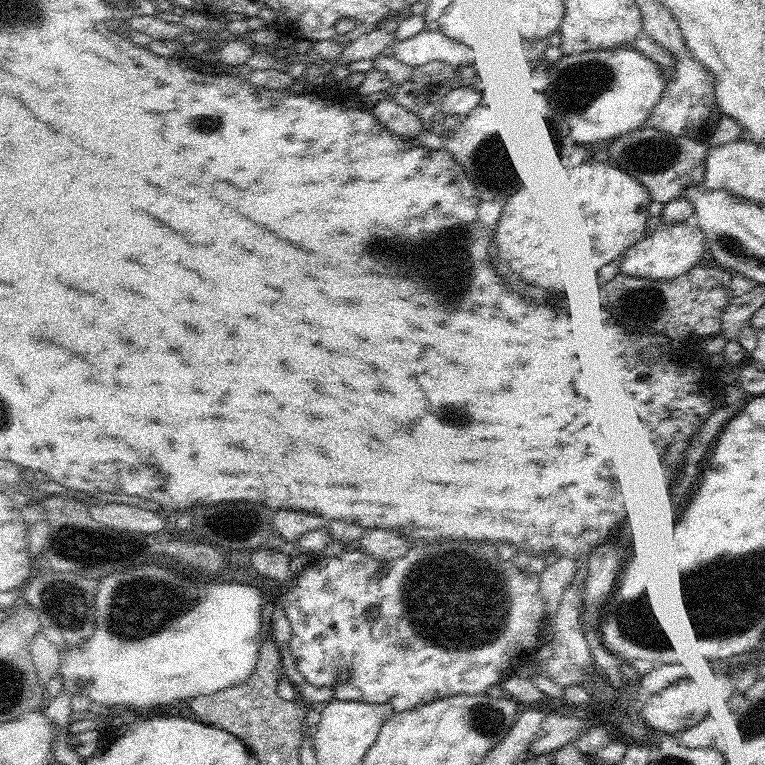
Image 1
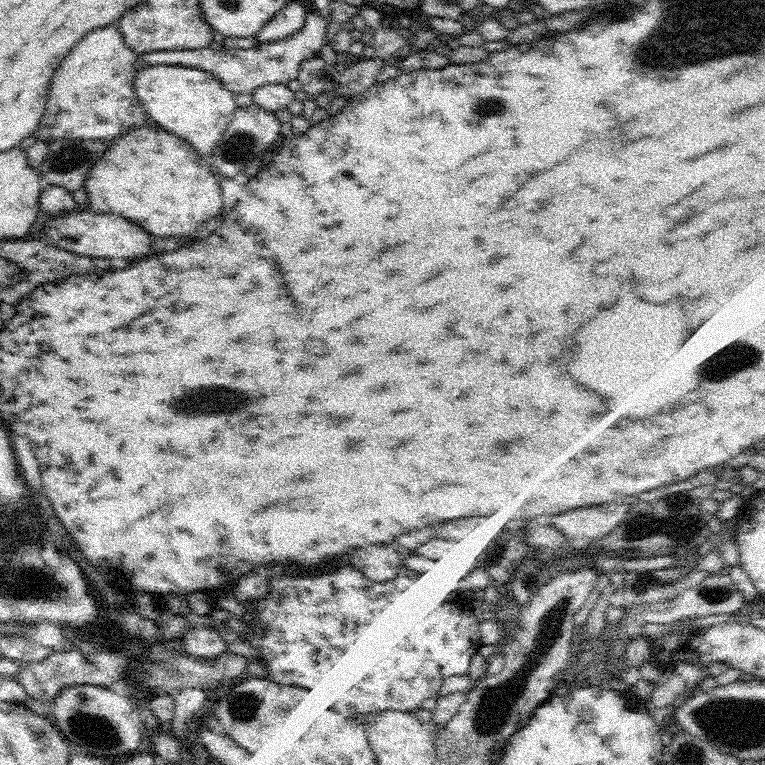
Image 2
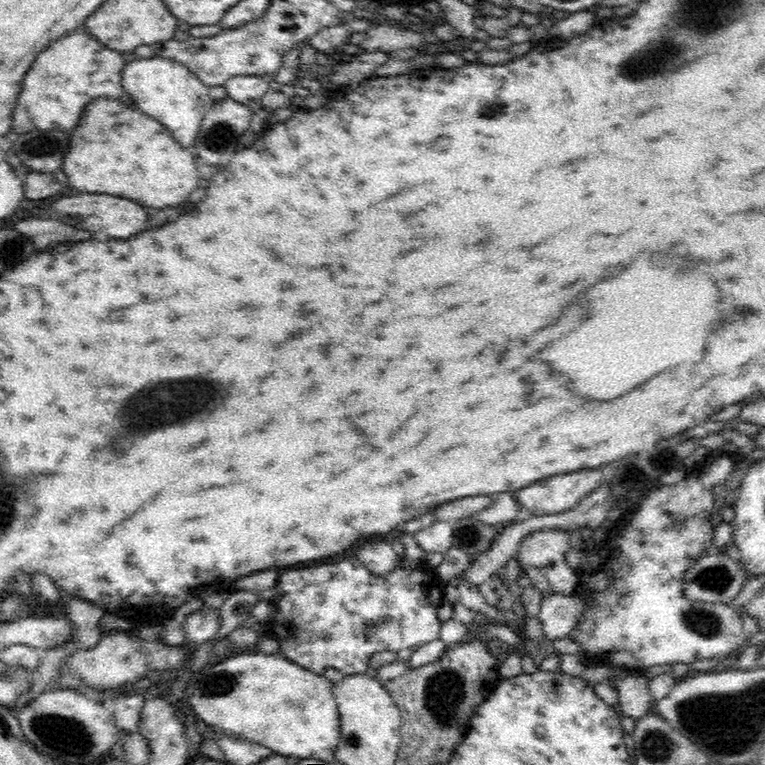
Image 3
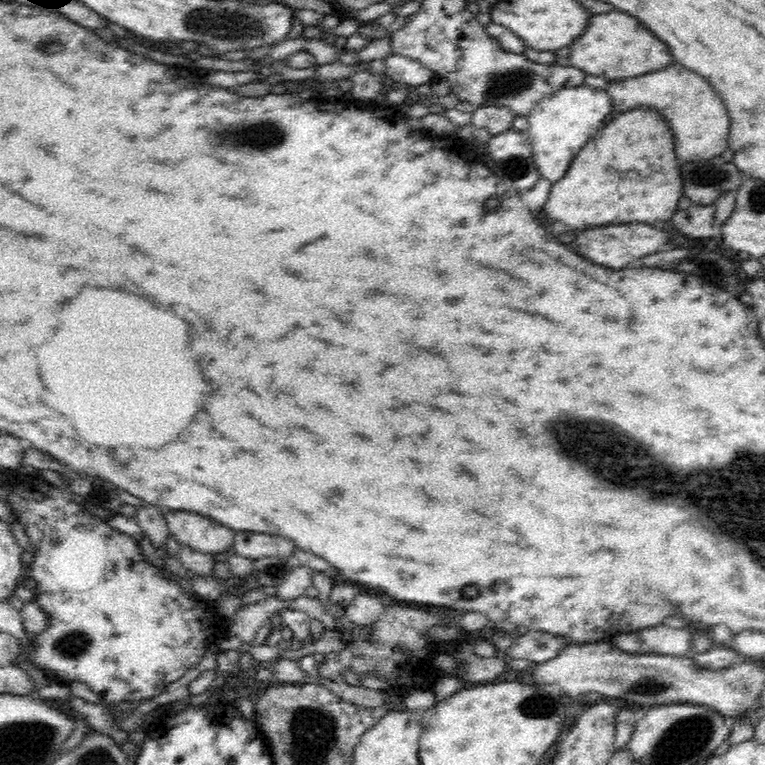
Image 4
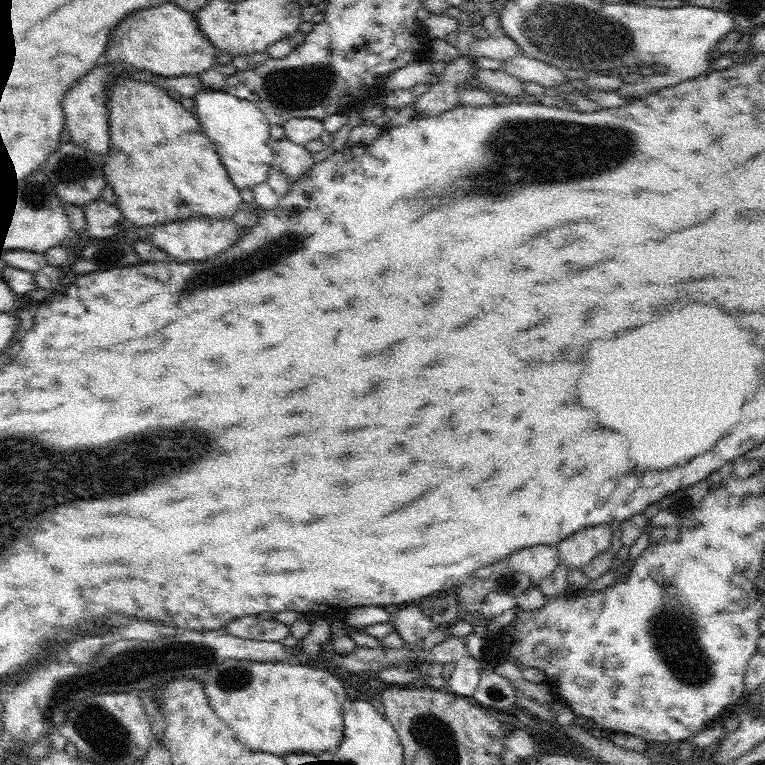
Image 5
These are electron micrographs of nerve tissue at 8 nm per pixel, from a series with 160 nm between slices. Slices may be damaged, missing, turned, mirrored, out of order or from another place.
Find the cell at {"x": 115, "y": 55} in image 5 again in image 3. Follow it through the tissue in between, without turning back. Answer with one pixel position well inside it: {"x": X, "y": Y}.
{"x": 136, "y": 15}

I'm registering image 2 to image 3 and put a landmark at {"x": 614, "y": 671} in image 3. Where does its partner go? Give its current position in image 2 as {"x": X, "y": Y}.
{"x": 641, "y": 682}

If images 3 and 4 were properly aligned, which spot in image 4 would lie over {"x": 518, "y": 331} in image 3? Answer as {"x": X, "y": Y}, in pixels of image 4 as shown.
{"x": 217, "y": 355}

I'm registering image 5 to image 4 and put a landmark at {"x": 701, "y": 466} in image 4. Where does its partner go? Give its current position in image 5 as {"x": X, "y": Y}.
{"x": 81, "y": 449}

